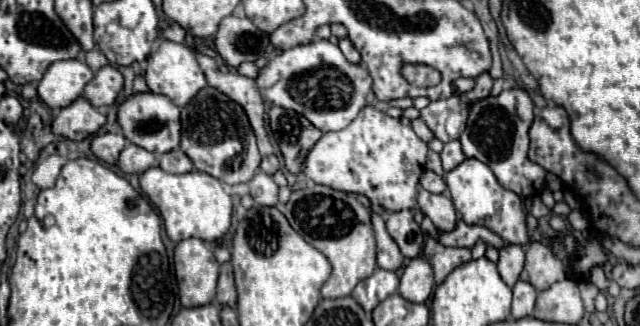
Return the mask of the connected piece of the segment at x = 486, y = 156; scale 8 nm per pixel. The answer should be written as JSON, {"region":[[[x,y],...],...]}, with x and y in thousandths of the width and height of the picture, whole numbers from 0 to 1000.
{"region":[[[784,276],[778,294],[763,294],[734,331],[728,399],[719,417],[722,460],[731,485],[763,503],[778,558],[816,607],[847,589],[853,521],[825,485],[825,399],[831,387],[834,319],[819,276]]]}

